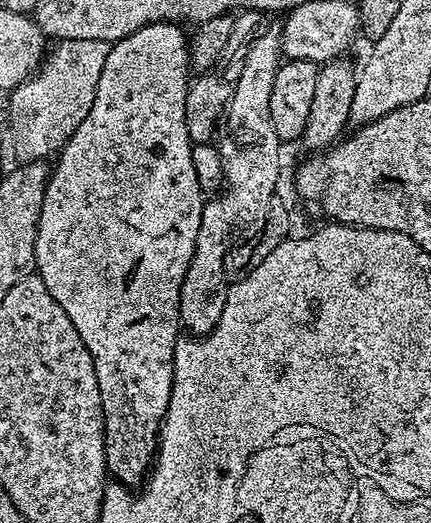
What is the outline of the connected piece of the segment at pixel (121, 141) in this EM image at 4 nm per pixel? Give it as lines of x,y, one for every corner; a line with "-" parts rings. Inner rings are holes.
175,22
151,23
110,45
107,60
103,64
103,72
99,76
99,88
95,88
95,104
91,104
91,112
87,112
83,124
75,128
75,132
67,140
65,147
56,155
57,163
52,163
35,240
35,272
41,277
43,284
47,284
47,292
55,296
63,312
71,316
71,324
75,324
75,332
83,336
83,344
87,344
87,352
91,352
91,360
95,364
95,376
99,376
99,396
103,400
103,416
105,417
106,471
121,485
130,488
140,487
144,483
157,457
161,422
165,419
167,404
171,398
173,350
179,341
179,333
177,334
181,326
181,313
177,311
179,292
183,284
183,276
187,276
187,268
195,252
195,236
199,236
199,220
203,216
206,203
199,180
195,180
195,163
191,161
194,143
189,141
185,123
185,105
191,81
191,65
187,34
184,34
181,28

